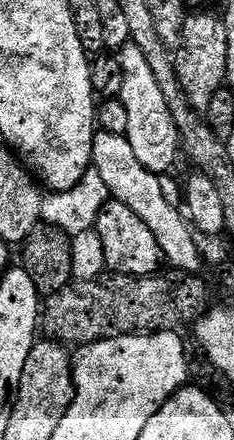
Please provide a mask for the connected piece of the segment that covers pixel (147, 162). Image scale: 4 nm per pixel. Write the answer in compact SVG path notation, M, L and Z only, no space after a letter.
M128 43L121 48L120 59L124 66L124 90L120 98L124 102L124 110L128 110L126 141L136 153L140 166L149 172L165 174L177 162L178 156L180 160L180 141L172 110L168 110L168 102L164 102L164 90L160 90L156 74L152 74L144 53L135 44Z

